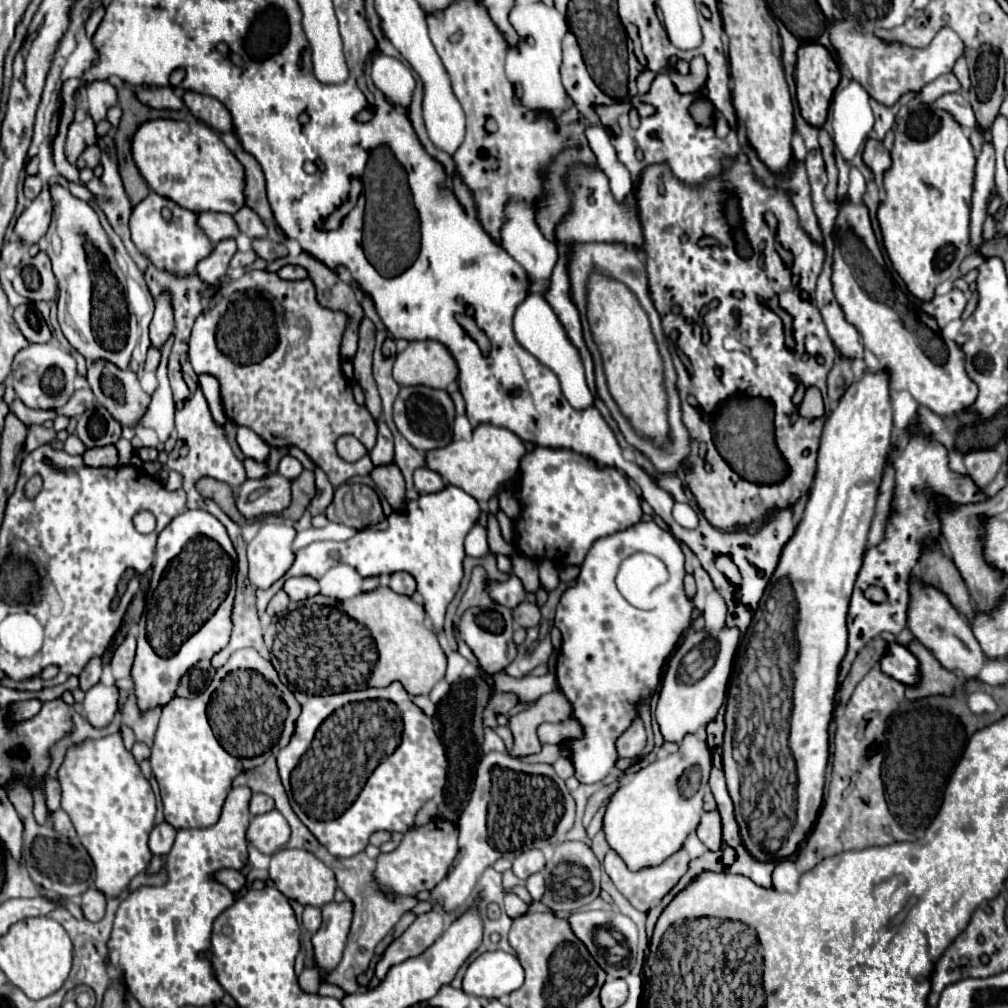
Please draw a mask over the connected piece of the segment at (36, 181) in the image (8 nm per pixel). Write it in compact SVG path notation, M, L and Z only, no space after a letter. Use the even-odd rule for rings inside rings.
M37 175L25 179L25 195L27 195L29 199L35 199L35 197L39 195L41 187L43 187L43 181L41 181Z

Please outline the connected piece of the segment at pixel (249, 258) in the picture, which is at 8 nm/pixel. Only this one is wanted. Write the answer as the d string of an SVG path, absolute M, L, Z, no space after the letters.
M237 251L235 253L235 257L231 259L231 269L235 269L235 267L245 267L245 265L249 265L249 263L253 263L255 261L255 253L251 251L251 253L241 253L241 251Z

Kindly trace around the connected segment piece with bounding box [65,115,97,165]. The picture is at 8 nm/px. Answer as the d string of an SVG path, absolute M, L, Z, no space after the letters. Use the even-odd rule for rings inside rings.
M87 115L83 121L73 121L67 131L67 143L65 143L65 155L71 165L77 163L77 157L83 153L87 145L95 143L95 123L91 115Z

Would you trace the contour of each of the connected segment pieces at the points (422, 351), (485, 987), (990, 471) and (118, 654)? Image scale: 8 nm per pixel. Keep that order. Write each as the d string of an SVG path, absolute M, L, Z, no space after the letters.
M411 341L405 351L395 357L393 379L401 387L425 385L447 389L457 379L457 363L439 341Z
M491 951L479 955L465 971L463 991L475 997L501 997L523 985L523 967L515 955Z
M987 449L987 451L971 451L965 455L965 469L967 475L981 487L985 489L997 471L1001 469L1005 457L997 449Z
M129 633L125 637L125 641L117 647L113 659L111 659L111 669L113 669L113 677L119 679L127 679L131 665L133 665L133 657L135 657L135 637Z

